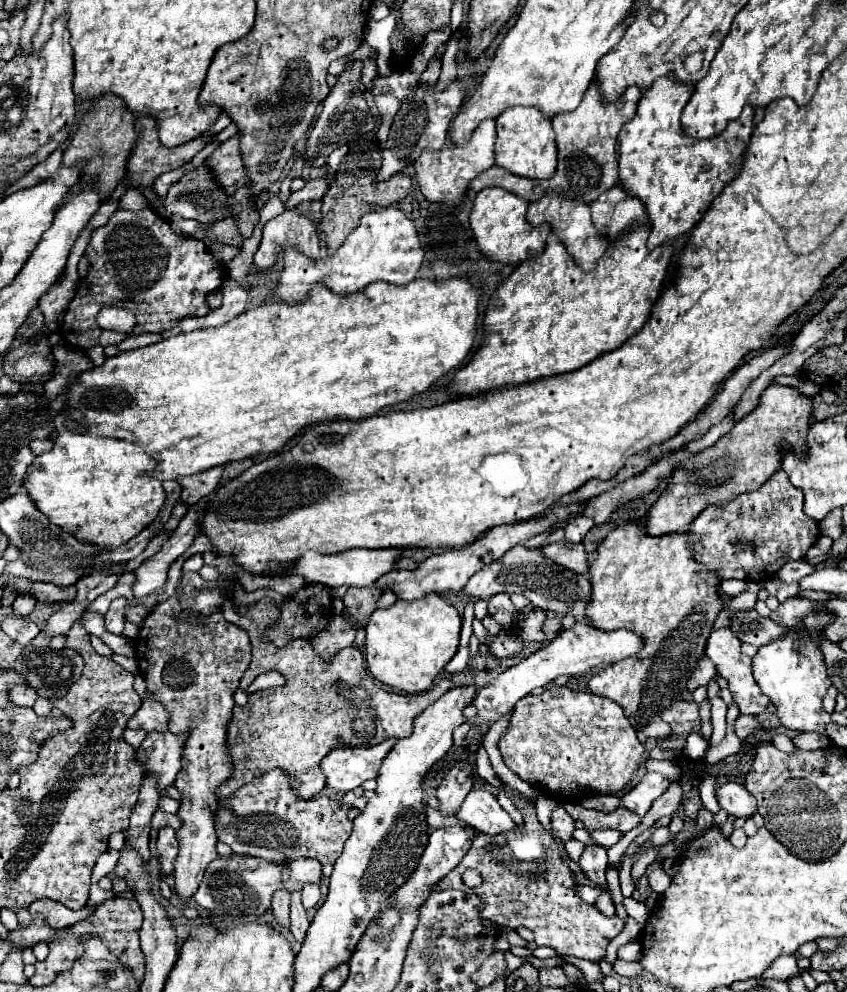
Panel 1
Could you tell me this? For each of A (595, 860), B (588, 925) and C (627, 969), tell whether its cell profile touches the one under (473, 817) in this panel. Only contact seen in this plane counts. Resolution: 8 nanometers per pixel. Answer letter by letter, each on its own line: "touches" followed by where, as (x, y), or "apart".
A: apart
B: touches (494, 834)
C: apart

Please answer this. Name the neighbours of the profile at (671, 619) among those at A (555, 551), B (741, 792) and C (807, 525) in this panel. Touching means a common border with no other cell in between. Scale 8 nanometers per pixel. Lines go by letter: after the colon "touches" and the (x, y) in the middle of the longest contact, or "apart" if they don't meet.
A: touches (589, 566)
B: apart
C: touches (699, 561)

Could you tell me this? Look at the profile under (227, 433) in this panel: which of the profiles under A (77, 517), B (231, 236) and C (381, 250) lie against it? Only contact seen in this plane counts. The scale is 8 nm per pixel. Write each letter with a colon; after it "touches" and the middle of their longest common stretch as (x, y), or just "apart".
A: touches (130, 441)
B: apart
C: touches (341, 293)

